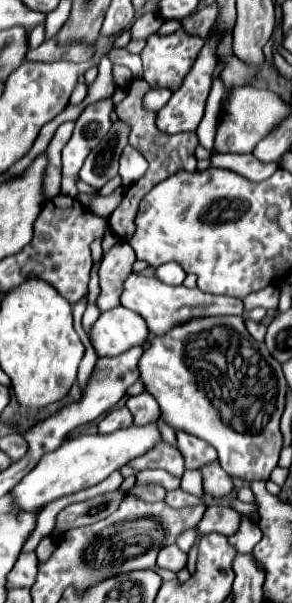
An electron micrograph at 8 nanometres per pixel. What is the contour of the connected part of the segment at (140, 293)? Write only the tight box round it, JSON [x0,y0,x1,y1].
[121,273,243,337]

